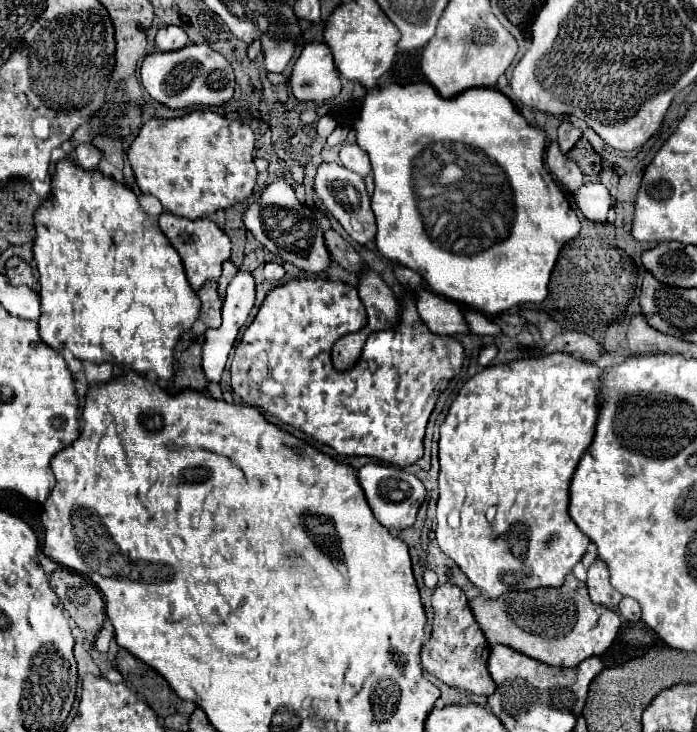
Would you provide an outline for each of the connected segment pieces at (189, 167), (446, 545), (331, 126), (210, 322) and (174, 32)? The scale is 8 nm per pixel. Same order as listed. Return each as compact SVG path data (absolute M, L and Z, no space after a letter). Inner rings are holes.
M203 108L179 118L149 118L149 122L141 126L137 138L131 142L127 158L135 172L137 186L143 194L153 194L155 198L159 198L163 208L175 216L197 220L217 210L225 210L233 204L239 204L253 194L257 182L253 148L255 134L247 124L239 120L227 120L225 116Z
M555 352L555 354L541 356L541 358L521 358L521 360L513 360L507 364L487 366L479 374L469 378L465 382L465 386L459 390L457 398L453 400L449 414L443 420L441 432L439 432L441 434L441 438L439 438L441 470L439 470L439 500L437 500L437 542L439 542L439 548L467 574L467 578L485 596L497 598L497 596L511 592L511 590L533 590L539 586L553 586L553 588L561 586L565 576L583 558L591 540L577 528L577 524L569 516L569 486L571 486L571 478L575 474L575 468L577 468L581 456L585 454L585 450L589 448L589 444L593 442L593 436L595 436L595 426L597 426L599 412L601 412L601 404L599 404L601 374L603 374L603 370L599 366L595 366L593 362L575 358L567 352ZM493 504L497 504L497 514L495 514L493 522L489 522L485 518L485 510ZM453 508L457 508L461 514L461 524L457 528L449 526L449 522L447 522L447 516Z
M323 116L323 118L317 122L317 134L319 134L321 138L327 138L327 136L335 130L335 126L337 126L337 122L335 122L331 116Z
M215 280L205 282L205 286L197 294L201 298L201 314L199 314L199 320L207 328L217 328L221 324L221 306L223 306L221 296L217 294L217 282Z
M163 26L157 32L155 44L161 52L173 52L173 50L181 50L185 44L189 42L189 36L183 28L179 26Z

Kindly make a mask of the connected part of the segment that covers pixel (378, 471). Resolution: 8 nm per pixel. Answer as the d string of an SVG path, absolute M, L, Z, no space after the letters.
M365 464L359 472L361 488L367 496L367 502L375 514L375 518L389 530L393 528L407 528L415 522L417 510L425 500L425 486L421 480L403 468L397 466L385 466L385 464Z

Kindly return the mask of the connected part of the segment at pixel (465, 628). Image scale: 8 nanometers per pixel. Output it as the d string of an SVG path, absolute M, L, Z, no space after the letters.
M443 584L435 590L433 594L433 632L431 638L423 644L421 652L421 664L423 668L445 682L447 686L455 686L479 696L489 696L493 694L495 682L487 670L487 658L489 658L489 644L477 626L469 600L461 592L461 588L453 584Z

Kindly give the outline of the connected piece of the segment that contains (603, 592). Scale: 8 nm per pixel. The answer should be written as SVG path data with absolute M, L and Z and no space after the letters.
M599 558L587 570L587 588L589 588L589 596L591 596L591 600L595 604L603 604L603 606L607 606L611 610L615 610L619 606L621 598L623 598L611 586L611 582L609 582L609 568Z

